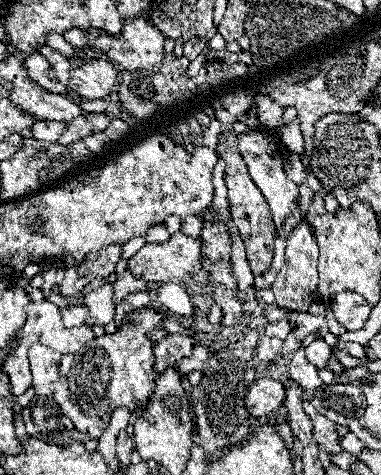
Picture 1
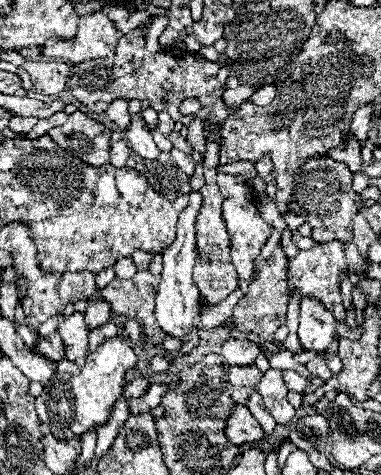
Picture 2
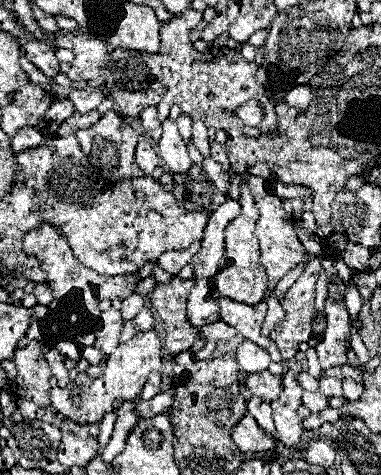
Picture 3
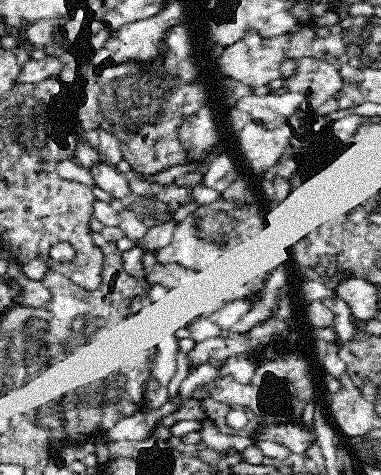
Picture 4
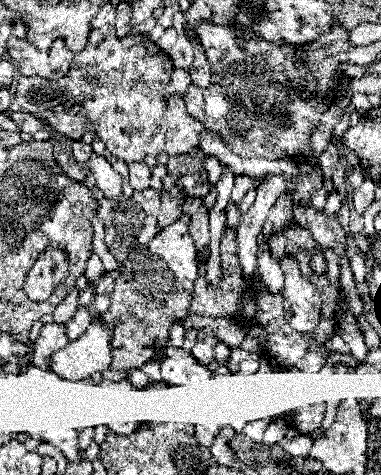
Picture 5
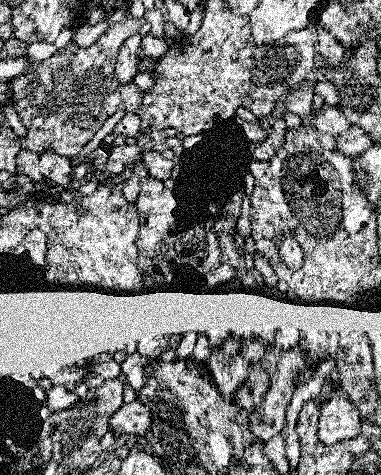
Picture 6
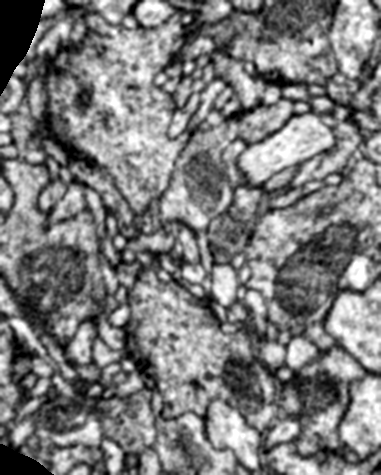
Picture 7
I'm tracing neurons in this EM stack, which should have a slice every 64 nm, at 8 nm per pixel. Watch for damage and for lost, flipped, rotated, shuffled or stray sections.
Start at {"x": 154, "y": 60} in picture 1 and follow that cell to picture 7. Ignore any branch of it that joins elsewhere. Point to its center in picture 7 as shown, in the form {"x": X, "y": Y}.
{"x": 224, "y": 424}

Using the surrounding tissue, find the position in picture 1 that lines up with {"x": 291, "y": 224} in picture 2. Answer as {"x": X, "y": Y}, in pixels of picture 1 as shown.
{"x": 318, "y": 186}

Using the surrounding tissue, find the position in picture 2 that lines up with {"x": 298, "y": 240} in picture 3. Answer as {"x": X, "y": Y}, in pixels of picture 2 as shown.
{"x": 264, "y": 222}

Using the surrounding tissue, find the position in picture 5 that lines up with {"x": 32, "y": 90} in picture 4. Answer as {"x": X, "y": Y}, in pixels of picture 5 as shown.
{"x": 15, "y": 106}

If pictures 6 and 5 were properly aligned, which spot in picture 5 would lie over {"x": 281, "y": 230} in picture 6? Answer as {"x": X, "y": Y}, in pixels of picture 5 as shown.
{"x": 55, "y": 254}

